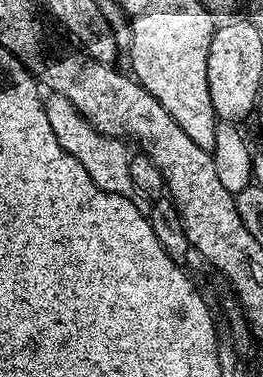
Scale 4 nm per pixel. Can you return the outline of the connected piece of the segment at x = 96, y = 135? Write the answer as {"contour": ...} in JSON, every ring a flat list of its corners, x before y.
{"contour":[[49,93,44,98,44,103,47,123,51,123,51,131,55,131,55,139,59,147,63,147,67,155,75,155,75,159,83,163,83,171,87,171,87,175,91,175,91,179,103,191,120,197,136,198,138,191,131,183,131,167,129,166,131,149,128,147,130,146,122,138,108,137,95,127,91,127,91,123,83,119,83,115,71,103,71,99,58,93]]}

